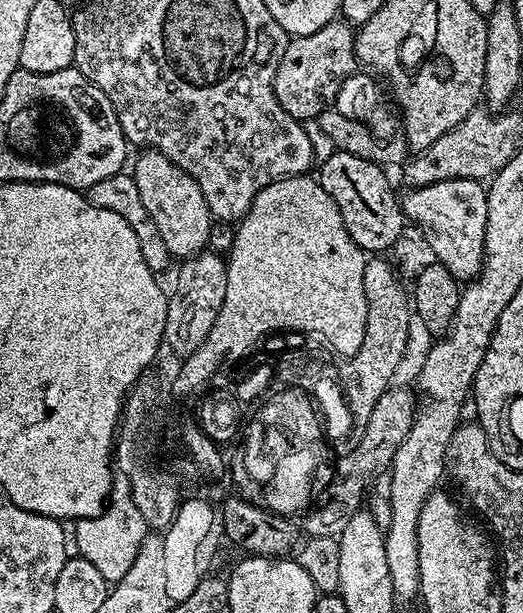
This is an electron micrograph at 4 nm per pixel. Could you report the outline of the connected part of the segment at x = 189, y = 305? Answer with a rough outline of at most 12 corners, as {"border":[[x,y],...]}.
{"border":[[222,253],[194,254],[167,300],[163,340],[197,352],[225,300]]}

